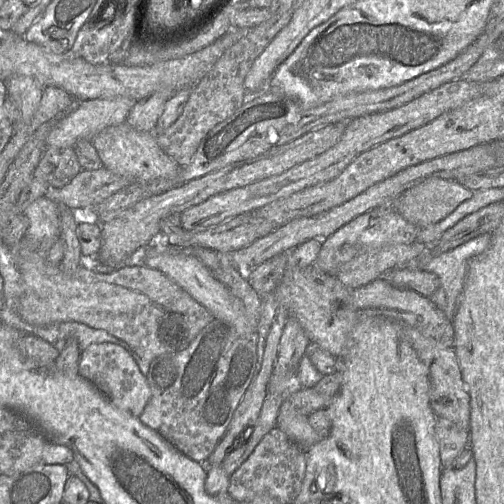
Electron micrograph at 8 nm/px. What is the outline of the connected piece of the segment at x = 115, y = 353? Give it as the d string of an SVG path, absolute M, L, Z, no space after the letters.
M103 342L88 346L80 353L78 371L116 408L134 417L141 415L151 397L147 376L140 372L131 355L117 344Z

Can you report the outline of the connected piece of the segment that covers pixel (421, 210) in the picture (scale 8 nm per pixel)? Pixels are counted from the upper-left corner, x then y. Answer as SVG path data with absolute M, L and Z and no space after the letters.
M429 178L404 191L394 207L408 222L420 229L446 218L474 193L454 180Z

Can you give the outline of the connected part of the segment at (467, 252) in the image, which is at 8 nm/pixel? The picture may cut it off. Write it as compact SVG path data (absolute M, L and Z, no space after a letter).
M486 233L418 264L421 270L439 277L440 286L429 299L452 322L463 290L468 261L486 250L490 241L491 235Z

